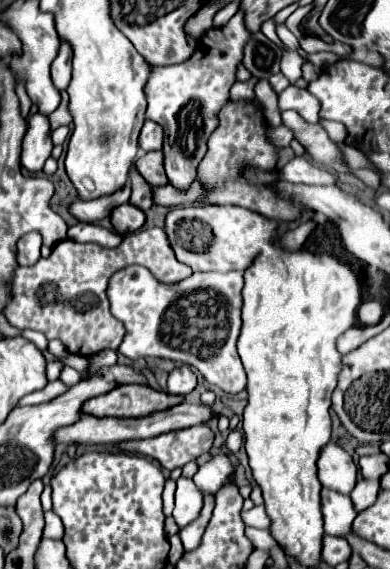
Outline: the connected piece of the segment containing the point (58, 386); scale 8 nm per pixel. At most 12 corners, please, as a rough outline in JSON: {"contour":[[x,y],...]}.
{"contour":[[62,380],[48,382],[42,390],[24,396],[18,406],[50,402],[68,392]]}

